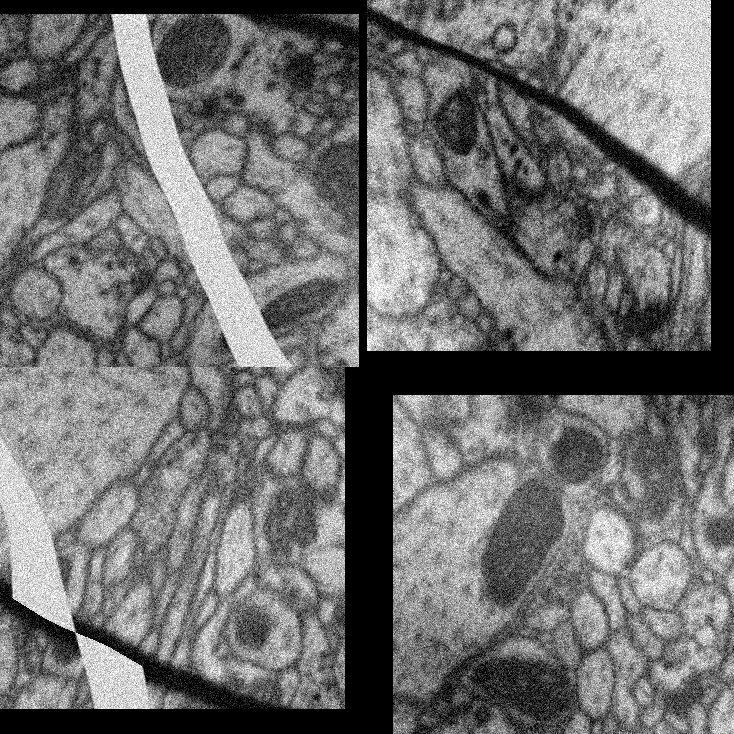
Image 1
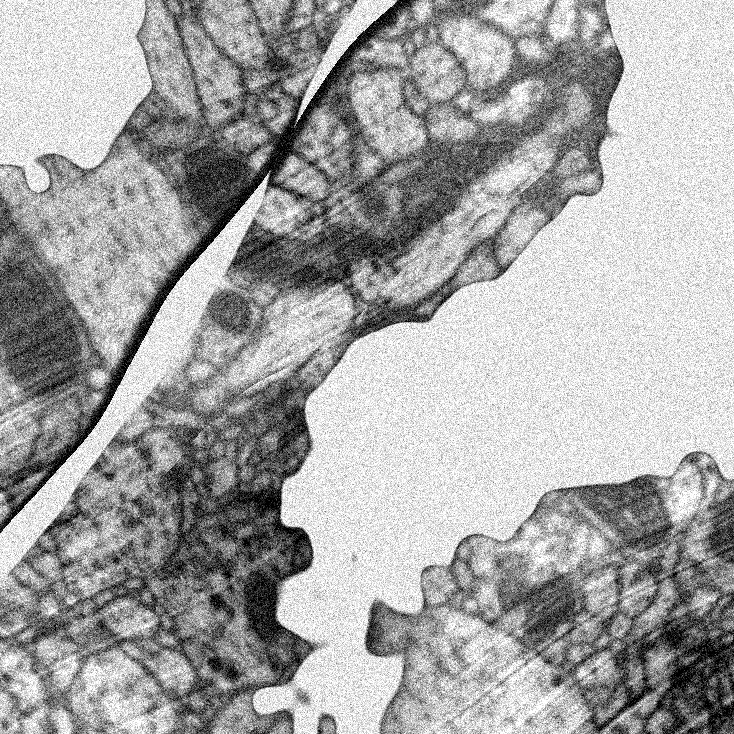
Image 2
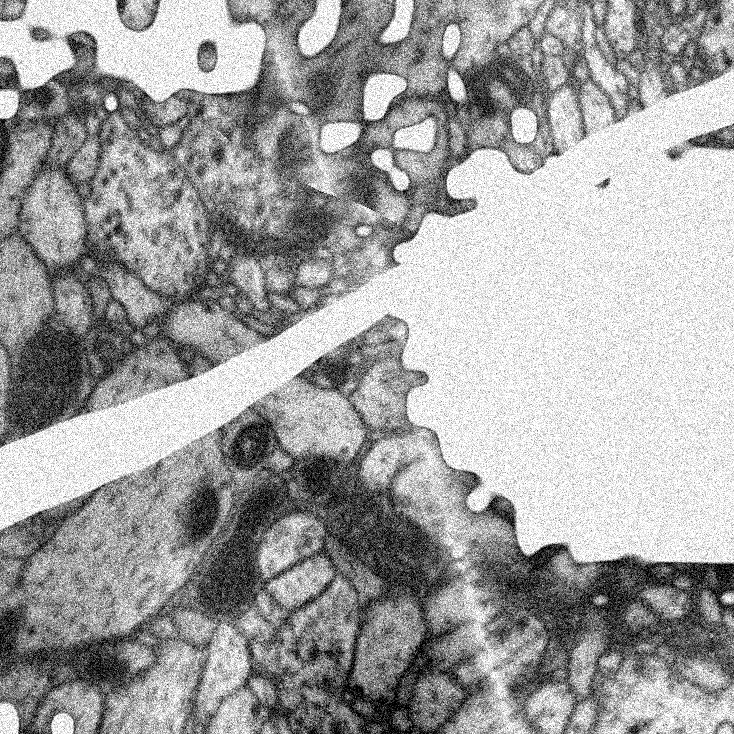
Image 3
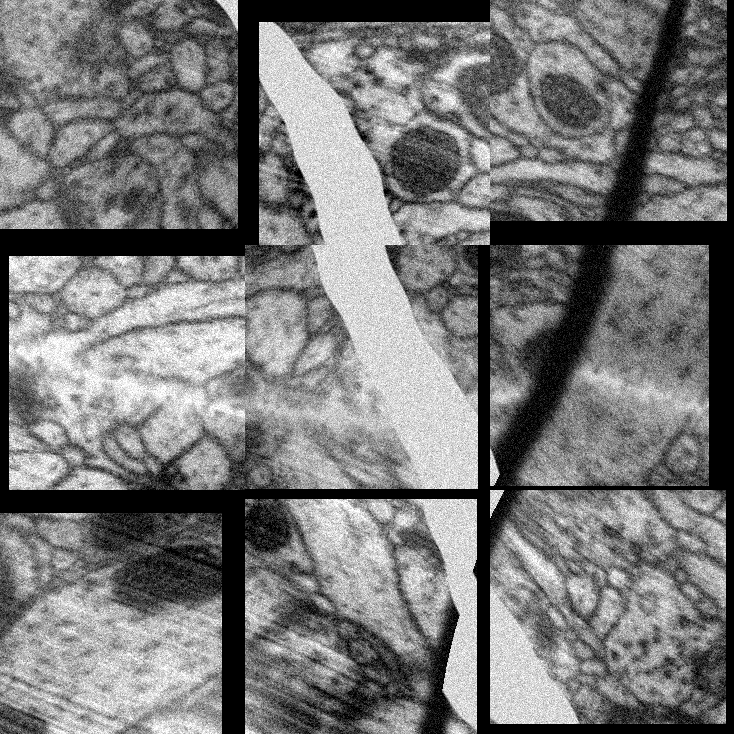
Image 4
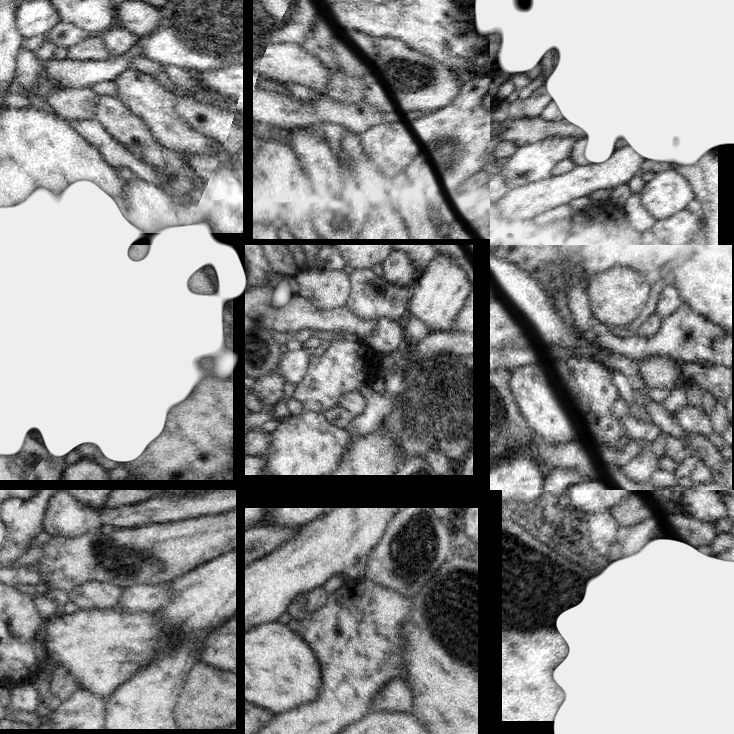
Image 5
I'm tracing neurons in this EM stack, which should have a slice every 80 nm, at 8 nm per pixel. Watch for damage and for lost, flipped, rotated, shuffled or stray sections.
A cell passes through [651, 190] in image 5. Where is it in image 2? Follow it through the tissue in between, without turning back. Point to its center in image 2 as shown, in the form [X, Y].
[563, 26]

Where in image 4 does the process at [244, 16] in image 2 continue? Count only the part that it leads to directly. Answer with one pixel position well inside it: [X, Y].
[31, 471]

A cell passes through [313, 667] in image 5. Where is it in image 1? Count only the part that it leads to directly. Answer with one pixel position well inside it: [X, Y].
[398, 259]

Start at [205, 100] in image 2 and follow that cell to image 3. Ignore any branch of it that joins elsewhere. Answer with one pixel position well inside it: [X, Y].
[230, 665]

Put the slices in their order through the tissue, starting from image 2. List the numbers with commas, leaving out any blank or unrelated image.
2, 3, 4, 1, 5

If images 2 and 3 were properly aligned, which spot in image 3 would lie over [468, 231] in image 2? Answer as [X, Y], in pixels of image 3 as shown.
[493, 524]

